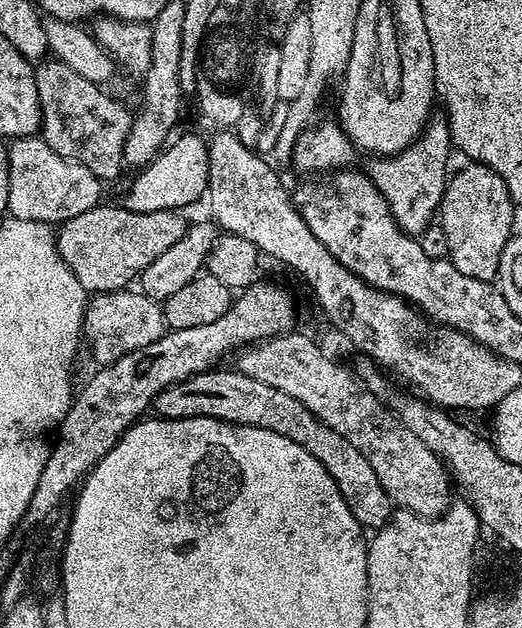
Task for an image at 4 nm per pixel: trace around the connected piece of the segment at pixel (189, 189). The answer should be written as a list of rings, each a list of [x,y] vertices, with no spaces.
[[[188,132],[177,135],[152,161],[145,165],[130,186],[123,207],[134,213],[182,210],[205,197],[209,182],[209,150],[204,138]]]

